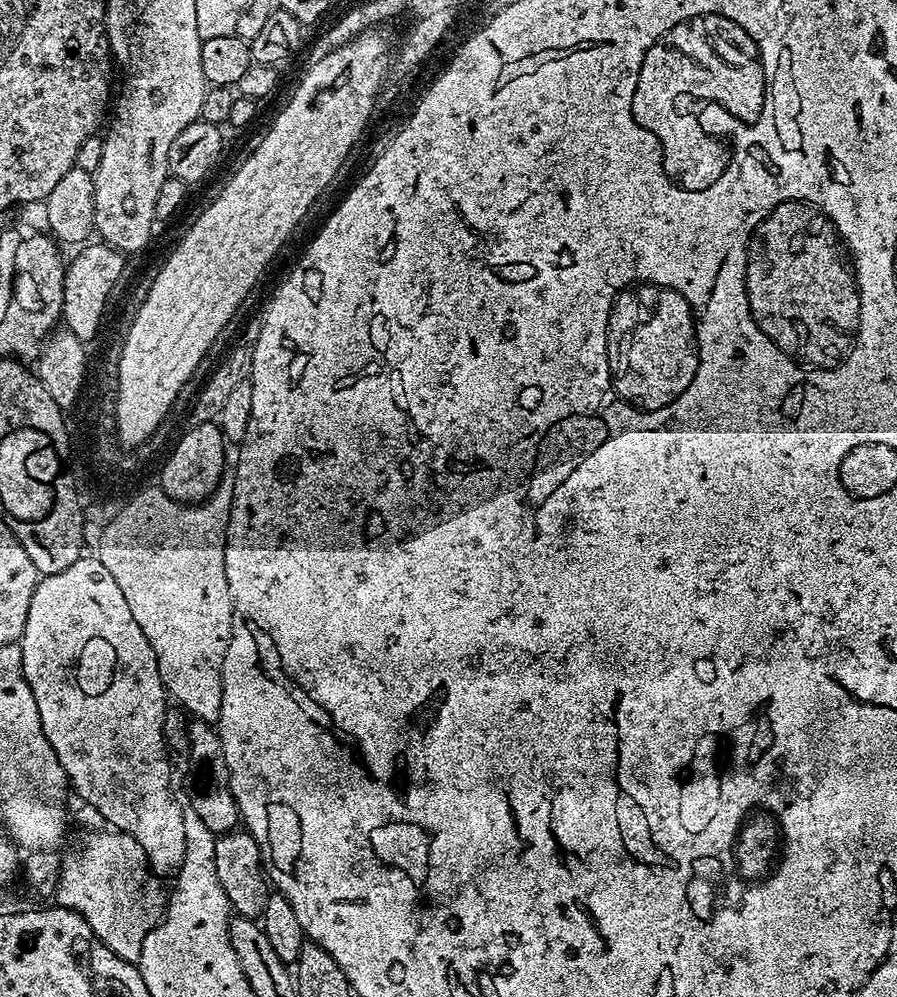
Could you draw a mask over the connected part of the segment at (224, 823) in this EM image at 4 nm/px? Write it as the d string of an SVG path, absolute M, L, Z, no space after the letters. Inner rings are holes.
M193 719L188 725L188 751L186 753L188 764L192 767L192 784L196 789L190 795L190 801L195 811L206 826L215 834L223 834L233 831L241 823L240 807L232 793L230 786L230 770L226 766L226 754L222 754L222 742L220 741L220 733L213 725L207 724L204 720Z

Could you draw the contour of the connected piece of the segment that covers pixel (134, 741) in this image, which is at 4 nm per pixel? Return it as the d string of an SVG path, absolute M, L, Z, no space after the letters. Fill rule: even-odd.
M84 554L78 562L74 562L74 566L53 576L37 579L34 598L30 598L30 614L26 614L26 626L18 643L22 654L20 665L26 682L34 694L34 702L38 702L38 718L42 718L42 730L54 754L58 754L58 762L62 770L68 775L71 791L76 791L108 823L105 825L111 826L117 832L130 834L130 838L137 840L142 846L149 869L157 877L175 877L185 857L185 823L181 797L176 797L176 792L172 789L172 764L168 761L170 752L164 742L166 711L164 683L158 674L154 650L150 650L150 642L146 642L146 634L142 634L142 626L134 622L134 614L130 614L130 605L126 602L122 589L118 587L118 582L114 582L110 570L106 570L106 566L102 566L102 562L95 555Z

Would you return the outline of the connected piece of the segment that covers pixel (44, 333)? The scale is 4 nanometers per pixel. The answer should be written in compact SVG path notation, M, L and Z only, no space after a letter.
M28 234L18 246L17 269L28 268L28 276L15 281L14 308L28 316L28 328L38 342L43 341L61 323L64 311L65 257L60 257L61 245L48 234Z

